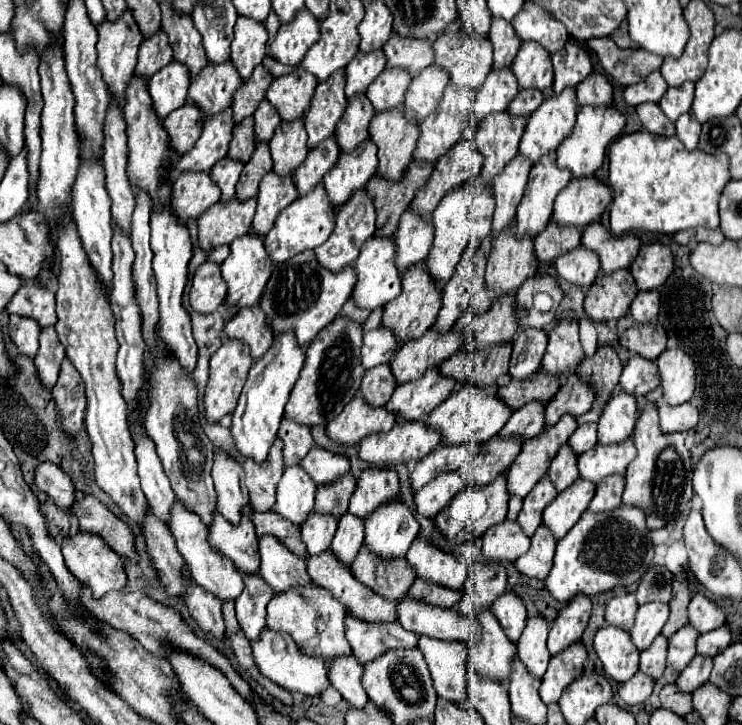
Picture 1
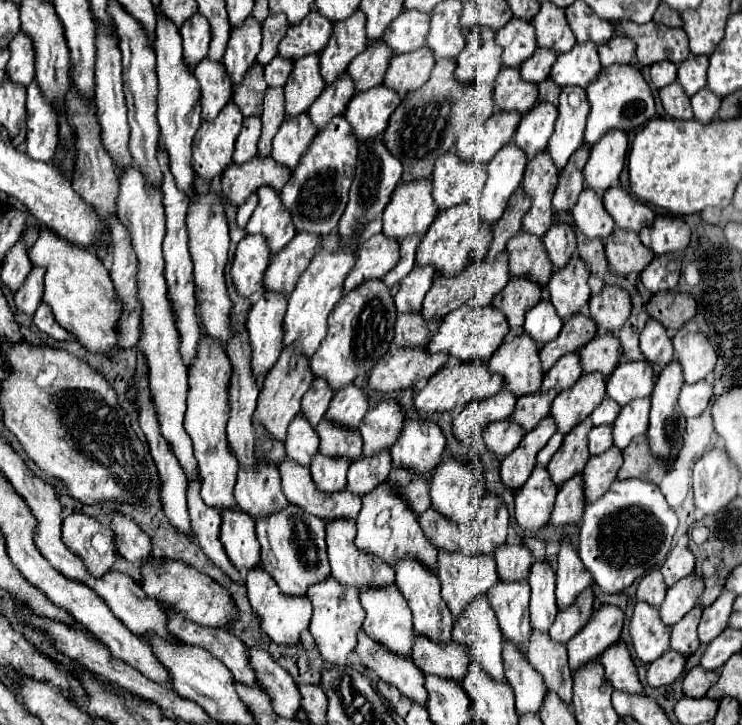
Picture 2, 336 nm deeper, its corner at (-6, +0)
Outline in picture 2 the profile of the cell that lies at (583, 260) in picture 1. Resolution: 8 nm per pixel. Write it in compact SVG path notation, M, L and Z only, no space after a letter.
M589 187L581 191L577 205L571 213L575 219L575 227L587 237L599 237L605 241L615 229L611 215L605 211L603 199Z

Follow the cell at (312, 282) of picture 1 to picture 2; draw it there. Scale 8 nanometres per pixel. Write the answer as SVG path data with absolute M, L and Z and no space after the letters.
M383 233L363 241L357 249L357 261L345 279L345 293L367 279L381 279L399 261L399 243Z

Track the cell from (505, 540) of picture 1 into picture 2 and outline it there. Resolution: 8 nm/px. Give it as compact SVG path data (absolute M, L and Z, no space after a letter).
M537 465L531 477L515 495L517 525L527 533L535 533L541 525L549 521L549 515L555 505L555 495L557 485L551 481L549 471Z

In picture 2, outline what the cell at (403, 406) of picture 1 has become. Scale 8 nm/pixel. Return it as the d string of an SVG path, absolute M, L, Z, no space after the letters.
M465 303L463 307L445 315L439 331L435 333L435 337L431 339L427 349L429 349L429 353L447 351L457 361L469 361L469 359L489 361L489 357L503 343L507 333L509 333L509 323L507 323L507 317L499 309L495 309L493 305L471 307L469 303Z

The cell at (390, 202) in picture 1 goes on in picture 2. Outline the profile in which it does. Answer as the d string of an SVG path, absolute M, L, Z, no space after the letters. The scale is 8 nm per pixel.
M439 59L431 71L429 81L417 91L411 91L411 95L403 97L397 111L389 119L389 127L385 129L387 147L403 163L403 181L431 177L435 159L455 145L457 129L449 129L449 113L463 95L465 87L455 79L455 61Z

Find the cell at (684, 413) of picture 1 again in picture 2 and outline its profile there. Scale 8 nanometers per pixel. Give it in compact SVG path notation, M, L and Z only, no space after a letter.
M697 381L697 383L685 383L679 395L679 407L683 411L685 417L695 417L701 415L707 405L709 399L713 395L713 387L707 381Z

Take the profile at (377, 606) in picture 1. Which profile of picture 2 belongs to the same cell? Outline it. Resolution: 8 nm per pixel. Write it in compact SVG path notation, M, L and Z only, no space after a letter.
M285 457L279 463L279 473L283 479L283 493L285 497L303 507L307 513L327 517L329 521L335 517L345 517L345 519L357 519L359 507L361 507L361 497L341 489L337 493L321 493L313 479L309 467L301 467L299 463L291 461Z

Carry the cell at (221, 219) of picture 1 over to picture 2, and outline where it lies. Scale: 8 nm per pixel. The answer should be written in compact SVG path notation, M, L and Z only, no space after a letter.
M253 157L247 163L231 163L227 171L223 171L223 195L233 203L241 205L251 193L255 193L263 185L271 185L275 191L281 191L289 181L289 167L277 163L273 157Z

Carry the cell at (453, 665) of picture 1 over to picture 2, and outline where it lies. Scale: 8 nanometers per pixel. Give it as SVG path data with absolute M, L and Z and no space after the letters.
M401 559L395 563L395 583L399 585L403 597L409 603L409 609L413 613L413 627L417 633L427 635L433 641L449 641L451 639L451 627L453 627L453 615L443 603L443 597L439 595L439 579L433 575L421 561L417 559Z

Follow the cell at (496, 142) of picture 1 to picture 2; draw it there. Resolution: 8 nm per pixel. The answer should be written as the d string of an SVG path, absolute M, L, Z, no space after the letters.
M501 67L495 79L495 103L499 111L519 111L525 115L537 103L537 85L521 77L519 67Z

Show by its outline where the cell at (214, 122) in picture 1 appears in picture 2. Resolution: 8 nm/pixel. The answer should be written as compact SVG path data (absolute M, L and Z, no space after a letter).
M247 17L239 27L231 29L231 37L223 55L223 65L235 85L241 83L247 69L255 63L261 49L261 23L255 17Z

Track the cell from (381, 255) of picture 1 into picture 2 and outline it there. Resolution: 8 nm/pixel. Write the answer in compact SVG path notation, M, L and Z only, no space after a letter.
M431 179L399 183L383 211L383 233L397 239L413 233L425 233L437 215L431 191Z

